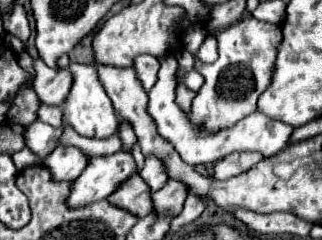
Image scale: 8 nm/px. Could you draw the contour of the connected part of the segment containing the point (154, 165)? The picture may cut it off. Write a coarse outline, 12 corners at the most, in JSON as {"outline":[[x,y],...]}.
{"outline":[[146,157],[140,177],[152,193],[168,181],[162,161]]}

